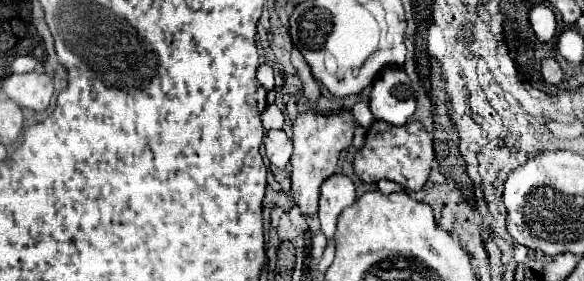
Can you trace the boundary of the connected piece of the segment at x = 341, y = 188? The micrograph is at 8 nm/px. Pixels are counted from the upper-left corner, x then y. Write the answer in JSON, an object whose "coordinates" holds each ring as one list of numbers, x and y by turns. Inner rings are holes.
{"coordinates":[[332,175,320,187,320,209,318,217,322,223,322,231,328,239,336,233,336,221,342,209,350,207,356,201,354,183,346,175]]}

